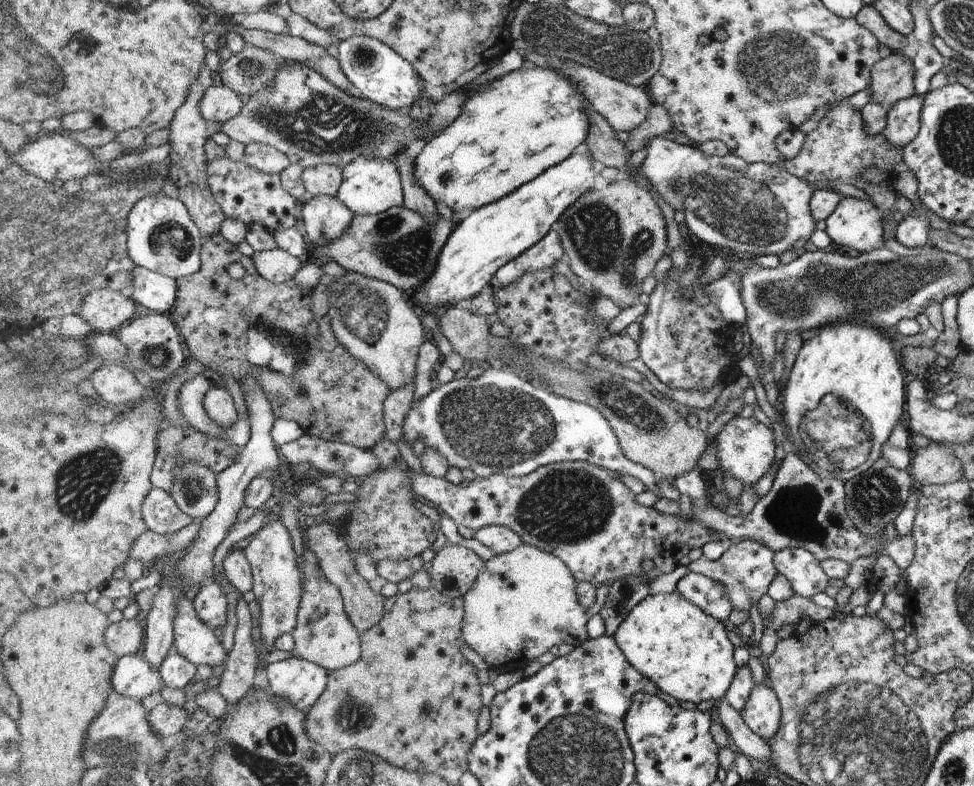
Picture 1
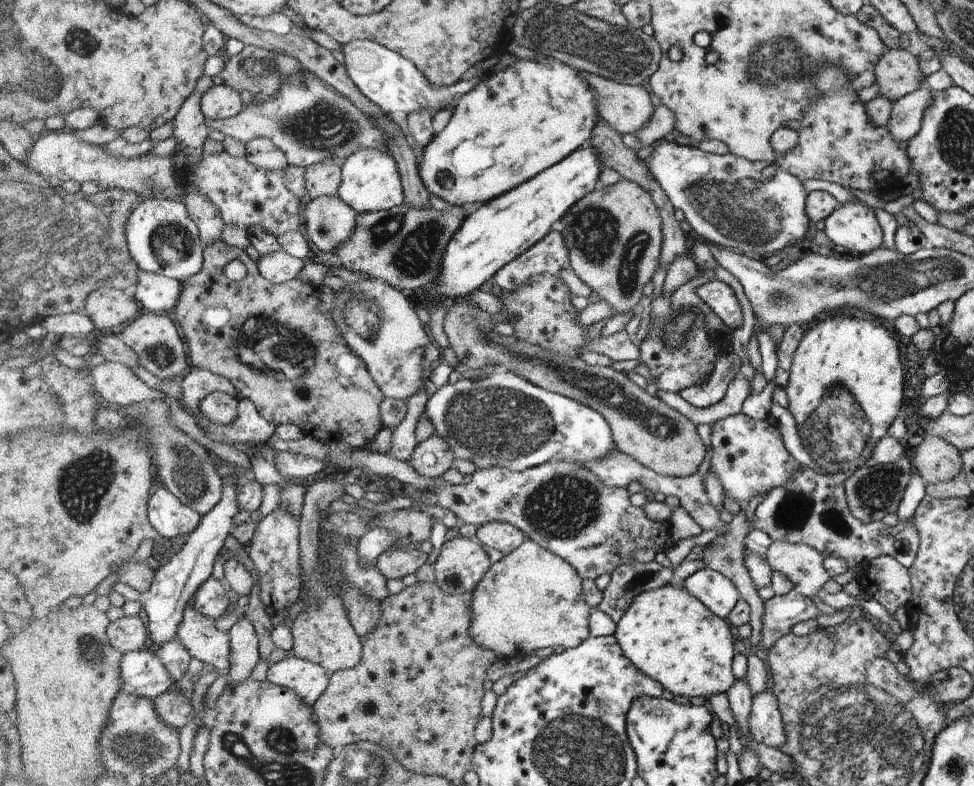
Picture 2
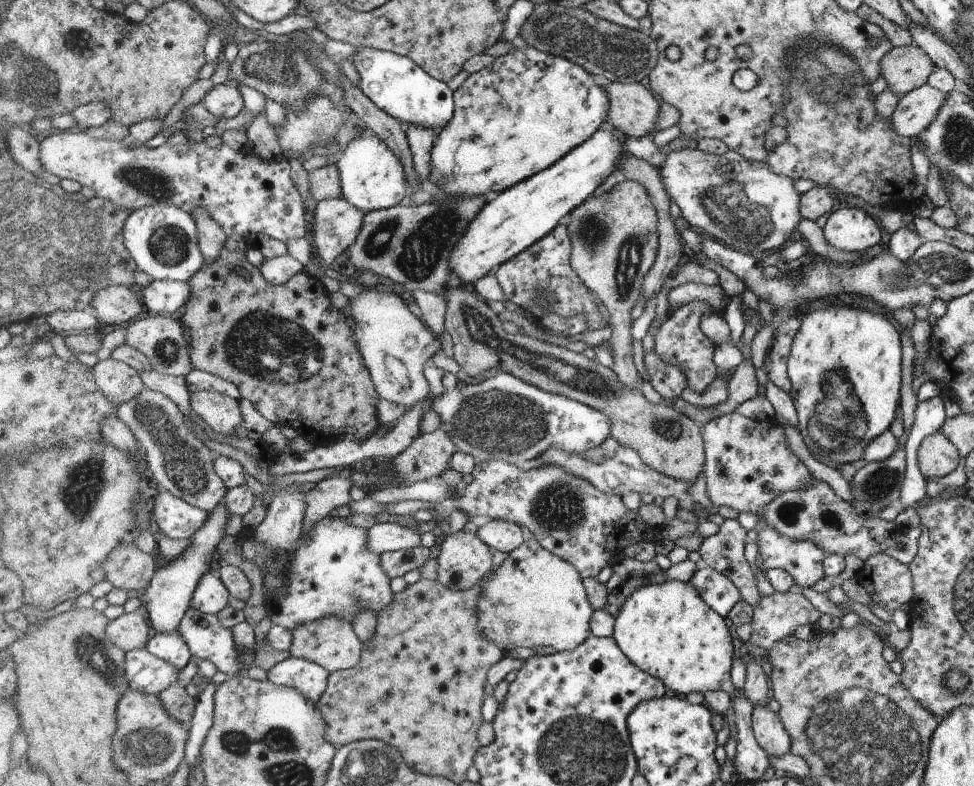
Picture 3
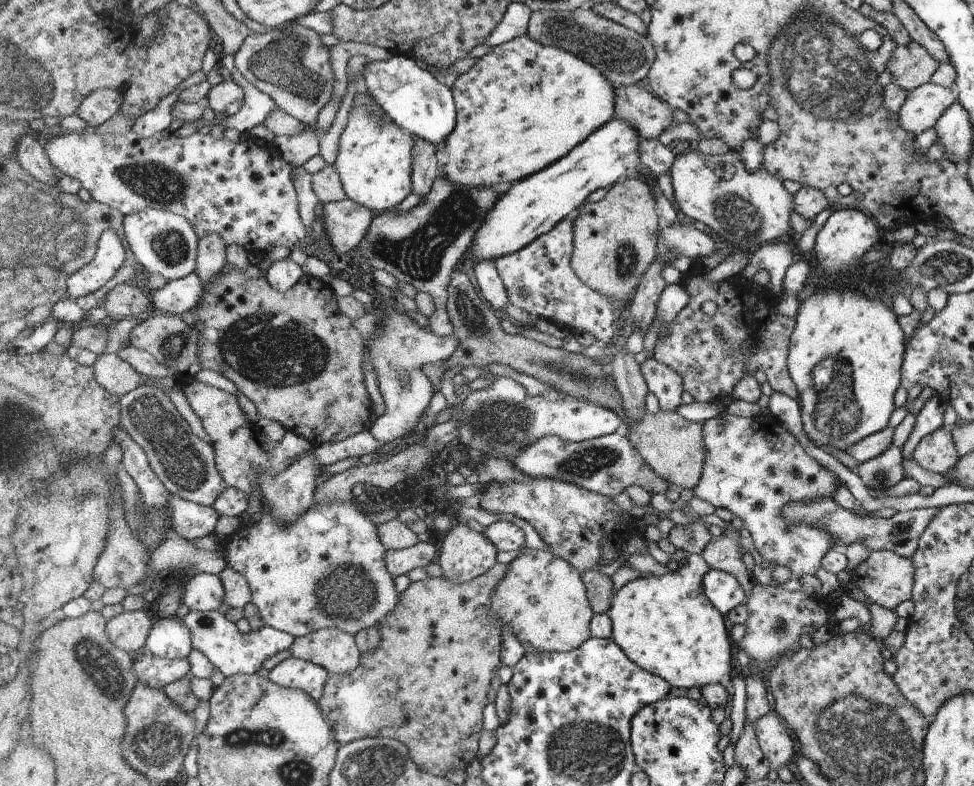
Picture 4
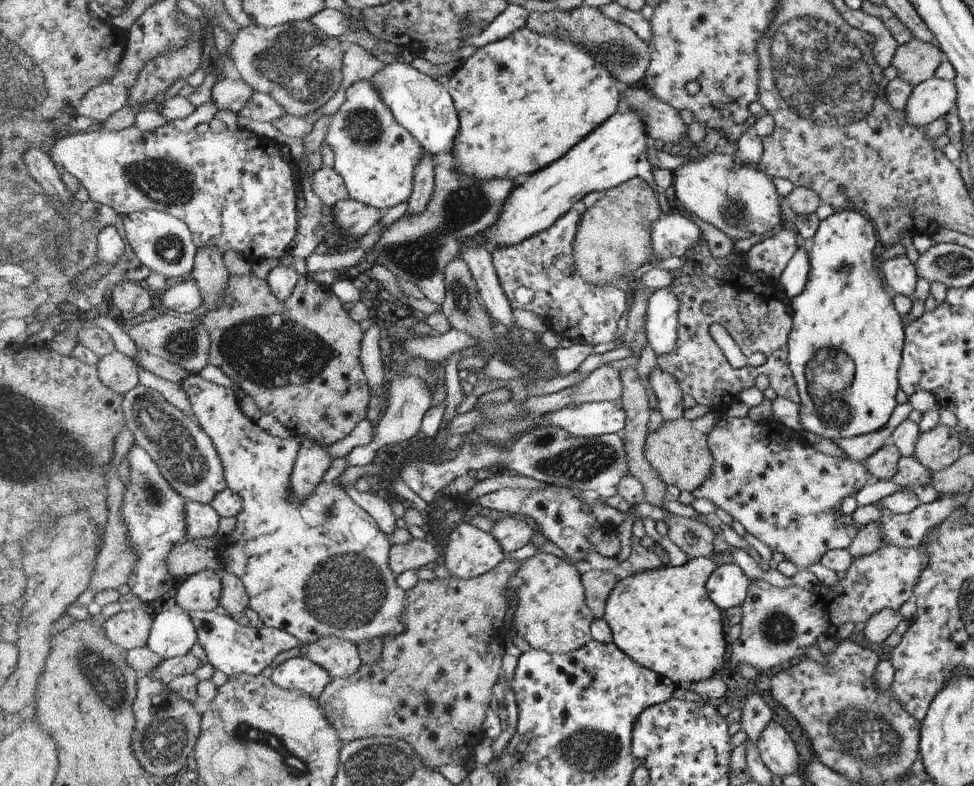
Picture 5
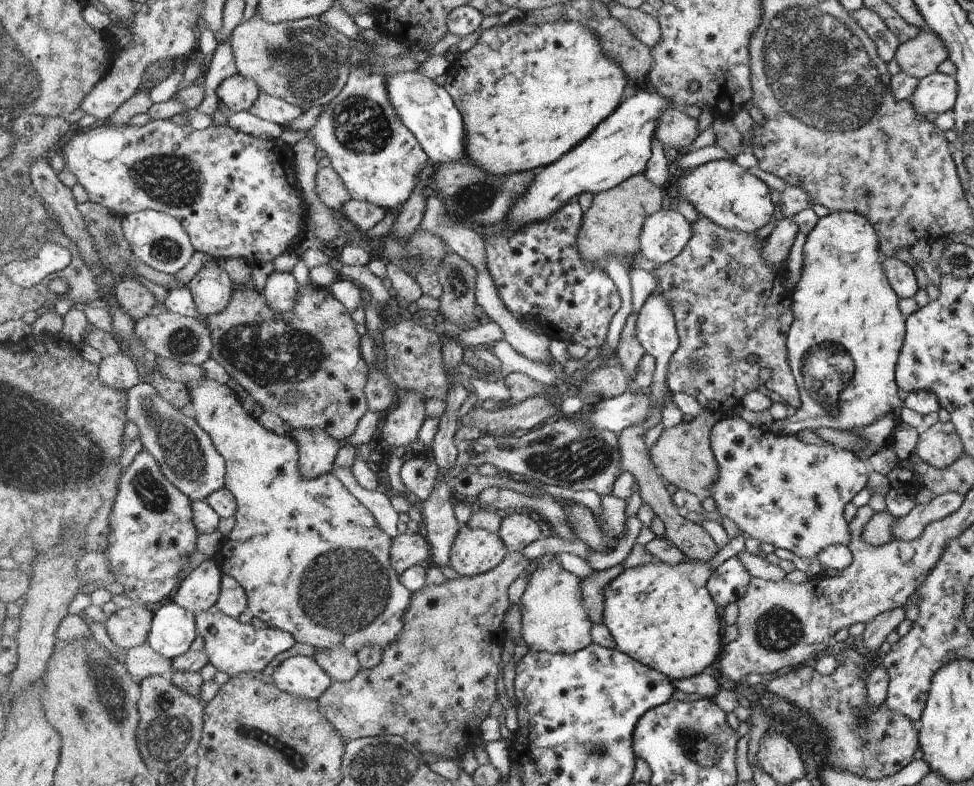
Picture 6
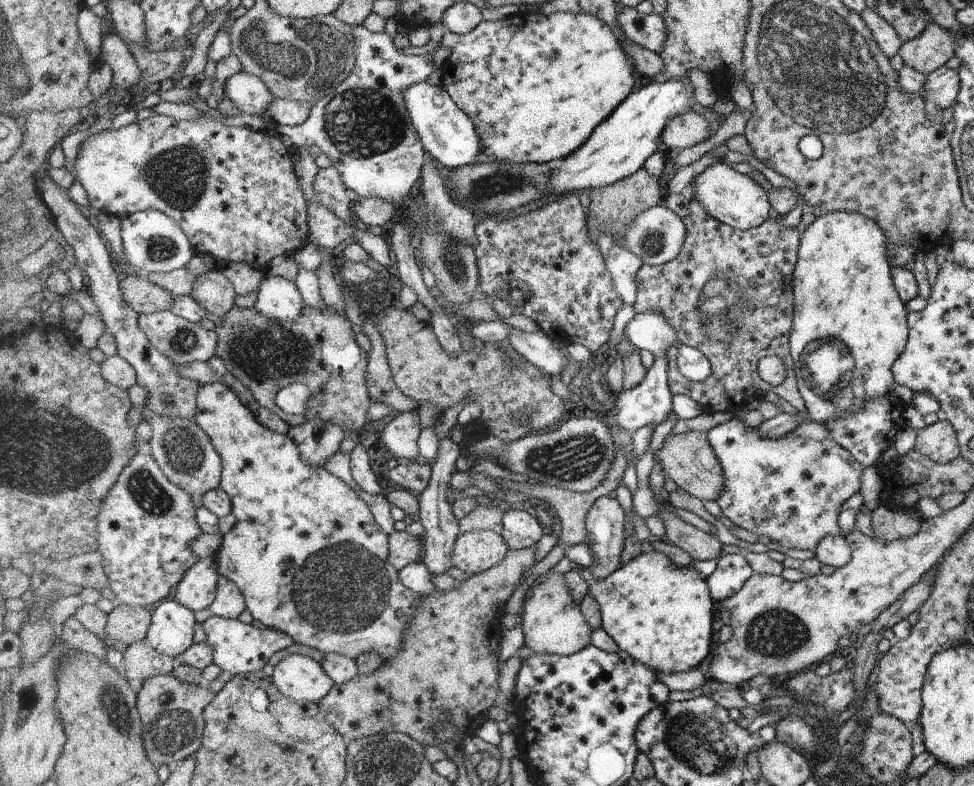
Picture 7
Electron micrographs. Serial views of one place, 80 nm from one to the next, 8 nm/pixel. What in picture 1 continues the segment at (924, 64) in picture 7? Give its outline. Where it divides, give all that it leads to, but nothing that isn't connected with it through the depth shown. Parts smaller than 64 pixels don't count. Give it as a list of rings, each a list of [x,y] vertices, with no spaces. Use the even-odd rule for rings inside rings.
[[[902,54],[886,56],[871,69],[870,102],[890,108],[915,94],[914,64]]]

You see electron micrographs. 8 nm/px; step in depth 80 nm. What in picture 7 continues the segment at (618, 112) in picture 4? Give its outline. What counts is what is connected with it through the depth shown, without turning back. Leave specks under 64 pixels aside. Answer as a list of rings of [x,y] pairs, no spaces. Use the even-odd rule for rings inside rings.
[[[690,109],[686,114],[680,114],[668,122],[660,141],[670,155],[706,142],[712,136],[710,119],[709,116],[697,114]]]

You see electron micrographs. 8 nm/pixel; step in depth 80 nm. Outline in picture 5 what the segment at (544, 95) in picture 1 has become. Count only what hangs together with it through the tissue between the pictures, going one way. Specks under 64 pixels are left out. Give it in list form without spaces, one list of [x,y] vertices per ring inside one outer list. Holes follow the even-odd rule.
[[[524,27],[510,34],[504,40],[488,43],[486,46],[482,46],[478,42],[477,52],[468,58],[466,62],[462,62],[462,65],[452,72],[447,87],[455,101],[455,106],[458,108],[459,121],[461,122],[454,149],[451,150],[452,156],[456,158],[454,170],[459,171],[461,175],[479,178],[480,180],[513,180],[513,178],[520,176],[520,174],[531,175],[532,173],[538,173],[539,170],[546,168],[546,166],[551,165],[554,161],[558,161],[559,158],[570,152],[574,146],[578,145],[580,141],[584,140],[616,111],[622,108],[622,93],[616,88],[617,81],[605,66],[597,63],[592,54],[586,48],[576,43],[574,39],[553,37],[550,32],[545,32],[544,35],[541,35],[530,30],[528,27]]]

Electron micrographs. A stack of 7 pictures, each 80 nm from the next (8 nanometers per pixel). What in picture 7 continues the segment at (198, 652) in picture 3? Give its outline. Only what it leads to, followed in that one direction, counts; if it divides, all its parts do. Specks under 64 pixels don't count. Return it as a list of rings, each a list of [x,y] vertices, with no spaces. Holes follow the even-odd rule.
[[[214,615],[202,625],[207,633],[208,641],[214,648],[214,654],[216,654],[215,664],[222,671],[230,672],[230,674],[234,675],[262,671],[262,668],[266,666],[266,662],[270,660],[270,656],[274,652],[284,650],[294,643],[294,640],[288,634],[281,631],[270,628],[258,630],[251,624],[244,624],[237,619],[220,618],[220,616]]]

